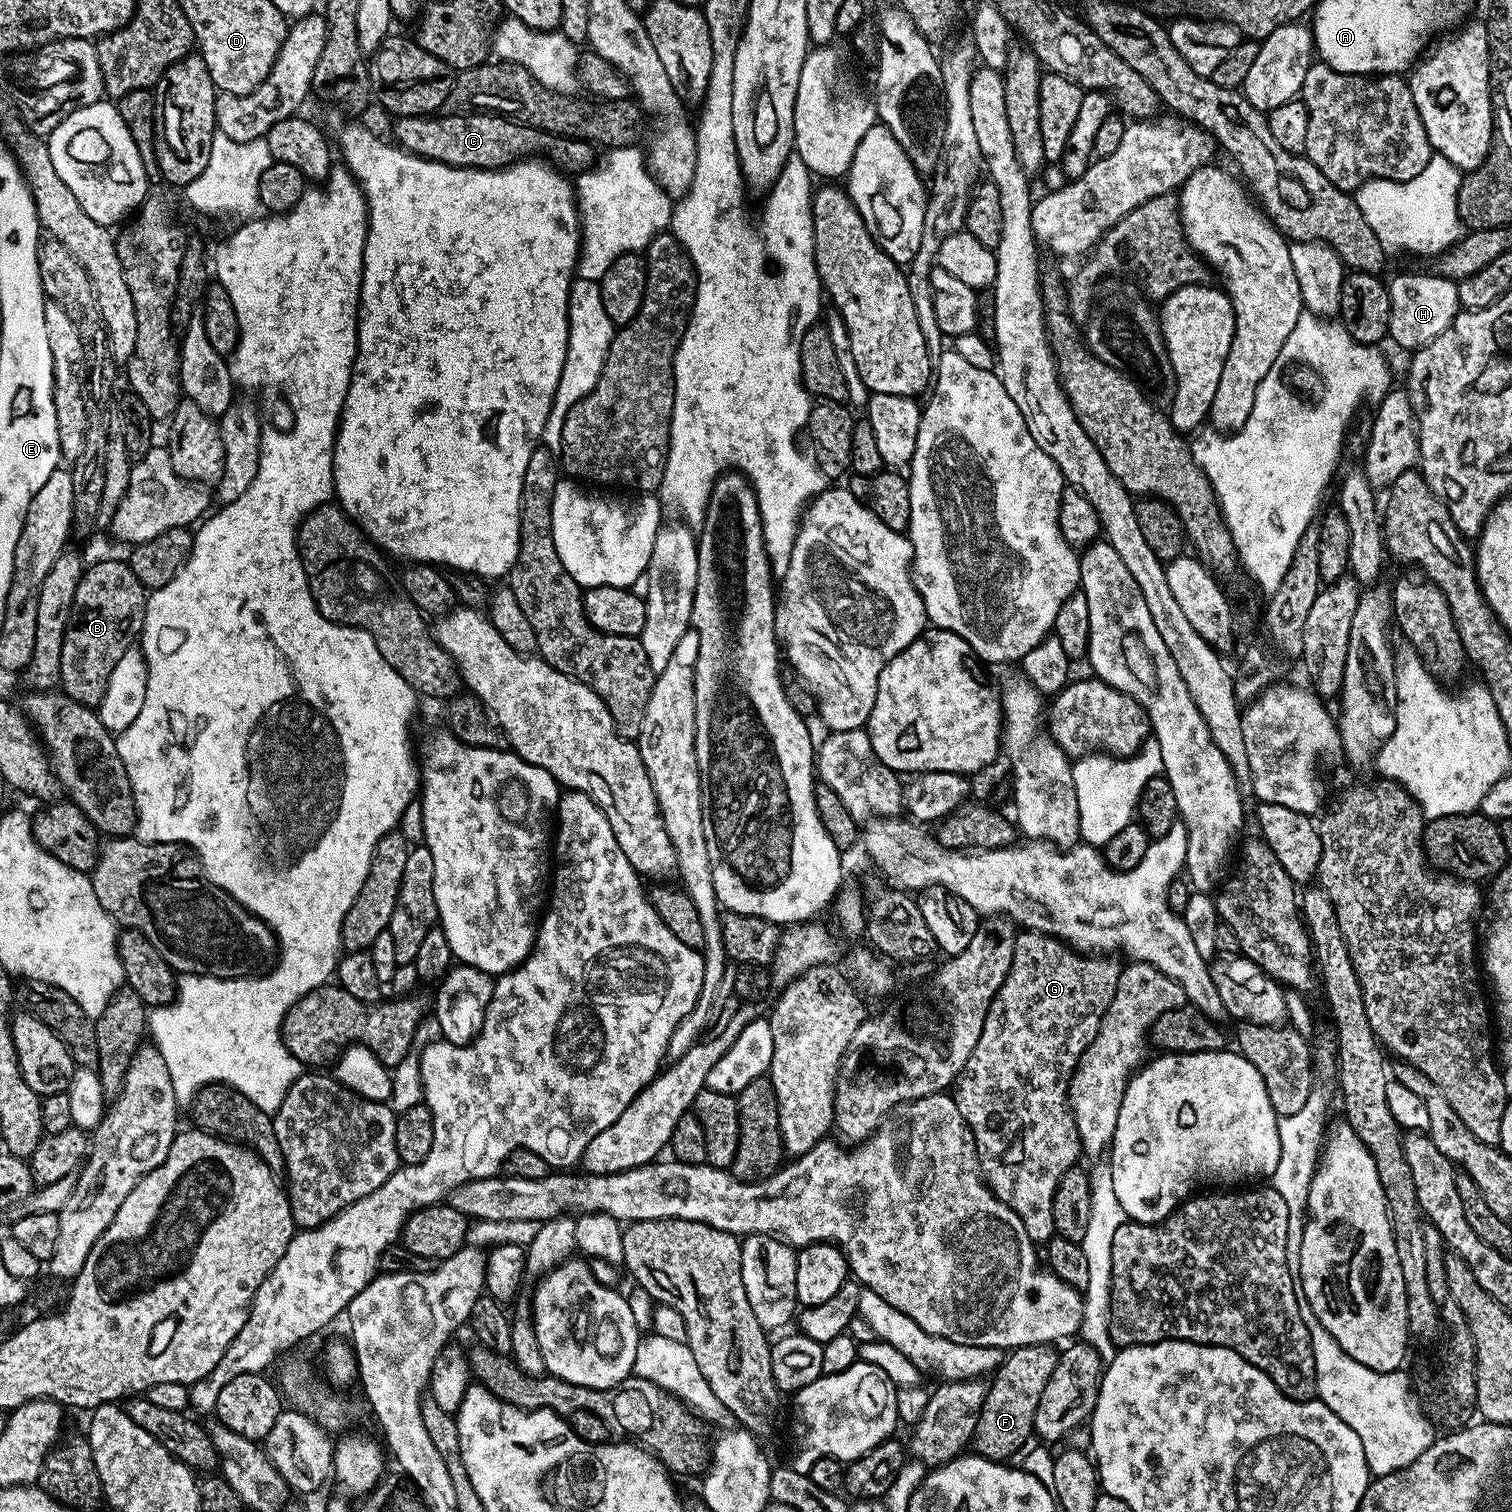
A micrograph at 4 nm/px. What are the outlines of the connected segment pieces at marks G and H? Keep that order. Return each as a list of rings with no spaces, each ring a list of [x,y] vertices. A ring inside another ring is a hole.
[[[1017,931],[1014,942],[1014,962],[1010,966],[1010,974],[1006,974],[1006,982],[1002,982],[994,1002],[990,1002],[990,1010],[986,1014],[986,1026],[982,1026],[978,1046],[974,1046],[974,1054],[970,1054],[970,1062],[966,1062],[962,1074],[956,1079],[954,1085],[954,1099],[962,1118],[970,1126],[972,1136],[976,1140],[976,1157],[988,1187],[1003,1204],[1010,1206],[1010,1210],[1014,1210],[1014,1214],[1018,1214],[1018,1218],[1022,1218],[1022,1226],[1026,1226],[1026,1234],[1030,1234],[1033,1242],[1047,1242],[1056,1235],[1054,1226],[1056,1187],[1062,1174],[1066,1174],[1066,1170],[1077,1167],[1079,1160],[1076,1159],[1081,1159],[1082,1156],[1078,1126],[1074,1122],[1072,1105],[1068,1103],[1068,1083],[1072,1080],[1072,1073],[1076,1071],[1076,1063],[1098,1034],[1102,1018],[1114,998],[1114,990],[1118,990],[1122,964],[1121,961],[1112,959],[1116,958],[1109,958],[1104,954],[1081,954],[1077,949],[1065,944],[1063,940],[1058,940],[1055,936],[1047,936],[1044,932]]]
[[[1404,272],[1401,276],[1396,276],[1388,284],[1388,293],[1390,294],[1390,326],[1388,327],[1388,336],[1400,348],[1409,348],[1415,350],[1425,348],[1438,334],[1445,332],[1454,322],[1456,313],[1461,311],[1457,281],[1448,280],[1442,275],[1431,274],[1427,276],[1424,272]]]

